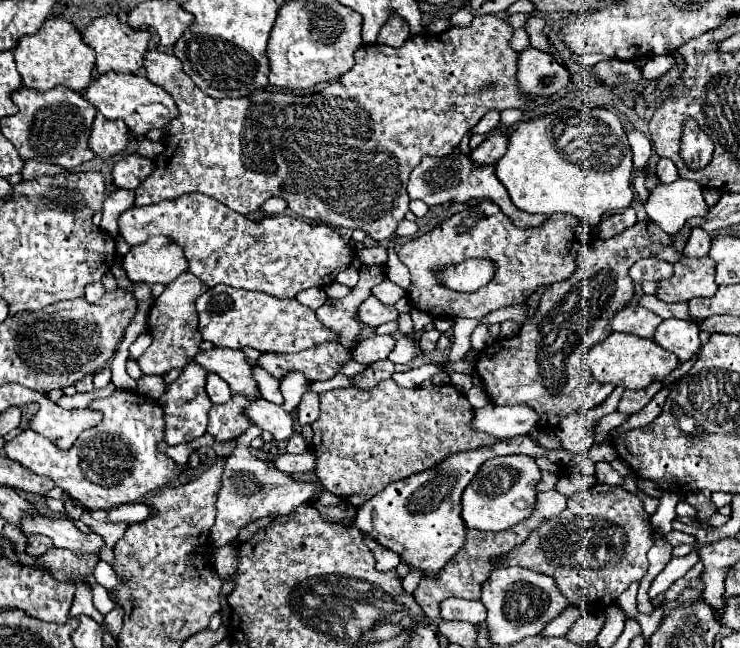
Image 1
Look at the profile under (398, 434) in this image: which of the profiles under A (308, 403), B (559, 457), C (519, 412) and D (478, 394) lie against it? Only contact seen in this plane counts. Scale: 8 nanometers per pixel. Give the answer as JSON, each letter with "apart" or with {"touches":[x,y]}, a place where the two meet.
{"A":{"touches":[319,410]},"B":{"touches":[427,470]},"C":{"touches":[480,431]},"D":{"touches":[469,402]}}

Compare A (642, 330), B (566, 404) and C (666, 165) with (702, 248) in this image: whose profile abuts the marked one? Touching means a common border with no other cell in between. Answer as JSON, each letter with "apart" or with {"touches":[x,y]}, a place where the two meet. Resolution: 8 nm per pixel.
{"A":"apart","B":{"touches":[686,241]},"C":"apart"}

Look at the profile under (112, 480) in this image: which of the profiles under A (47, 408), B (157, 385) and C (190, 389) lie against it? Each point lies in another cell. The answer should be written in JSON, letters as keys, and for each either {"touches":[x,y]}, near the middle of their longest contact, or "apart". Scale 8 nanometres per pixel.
{"A":{"touches":[76,438]},"B":{"touches":[146,395]},"C":{"touches":[164,420]}}

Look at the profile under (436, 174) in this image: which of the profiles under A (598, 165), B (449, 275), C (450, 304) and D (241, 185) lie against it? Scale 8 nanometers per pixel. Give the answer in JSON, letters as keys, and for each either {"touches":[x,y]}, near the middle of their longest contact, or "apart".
{"A":{"touches":[510,198]},"B":"apart","C":{"touches":[510,220]},"D":{"touches":[419,163]}}

